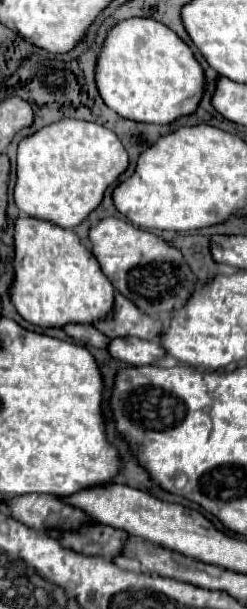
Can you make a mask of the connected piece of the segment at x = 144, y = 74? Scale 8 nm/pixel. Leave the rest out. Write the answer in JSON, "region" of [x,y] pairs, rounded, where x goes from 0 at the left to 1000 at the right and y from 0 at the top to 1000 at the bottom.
{"region":[[[514,30],[474,36],[425,59],[385,102],[385,138],[417,167],[482,190],[547,200],[684,204],[725,190],[789,184],[822,158],[822,115],[773,79],[700,49],[603,30]]]}

